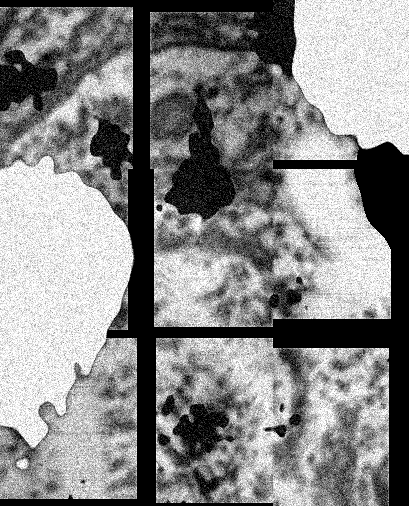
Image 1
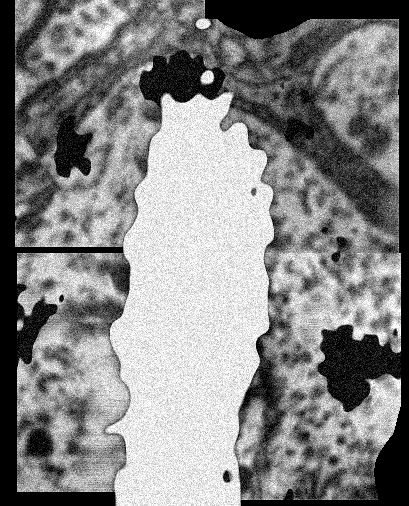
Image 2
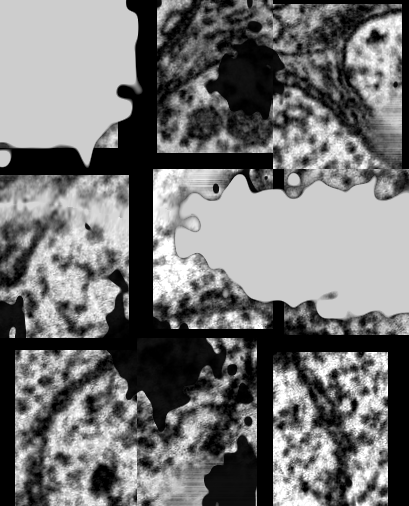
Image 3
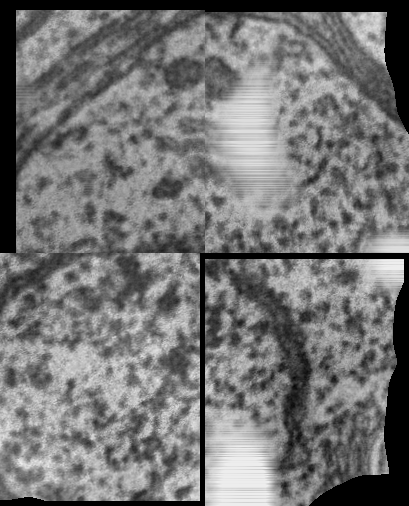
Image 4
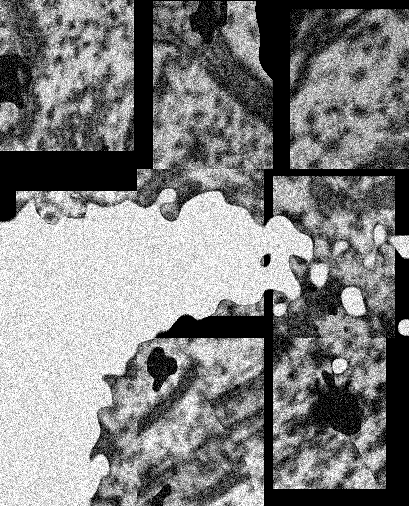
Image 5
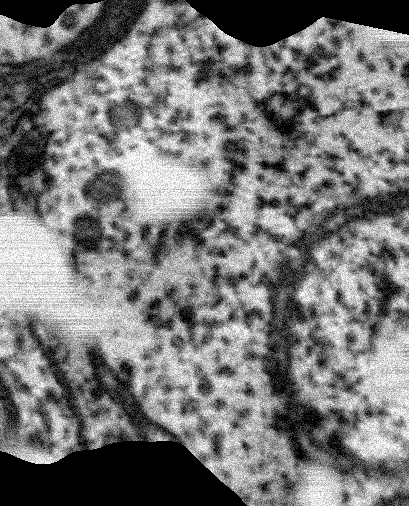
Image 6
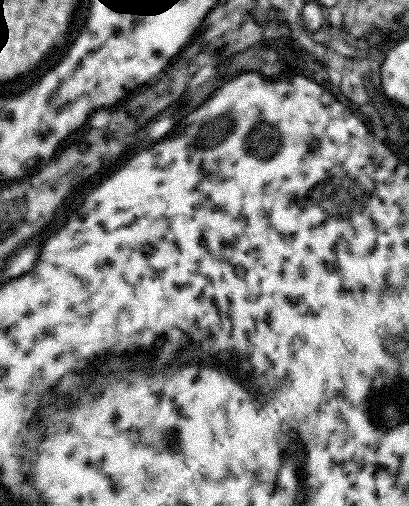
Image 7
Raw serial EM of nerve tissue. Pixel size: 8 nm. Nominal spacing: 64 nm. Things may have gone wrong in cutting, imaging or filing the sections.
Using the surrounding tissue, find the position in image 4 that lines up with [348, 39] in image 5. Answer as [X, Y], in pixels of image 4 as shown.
[53, 147]

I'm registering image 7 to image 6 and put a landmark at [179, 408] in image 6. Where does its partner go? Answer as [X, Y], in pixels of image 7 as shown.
[60, 263]

